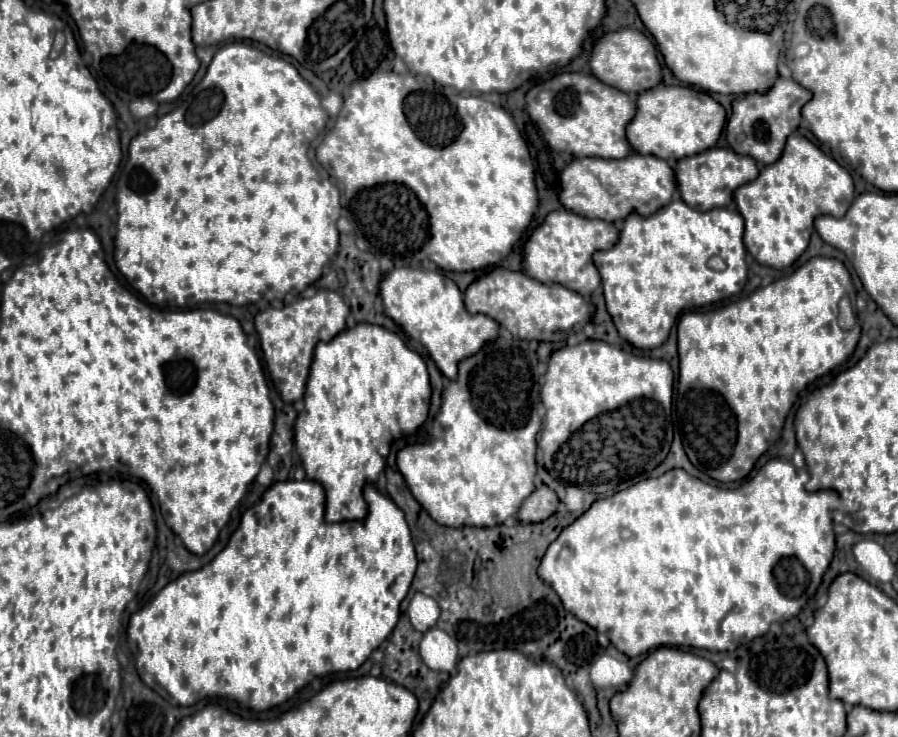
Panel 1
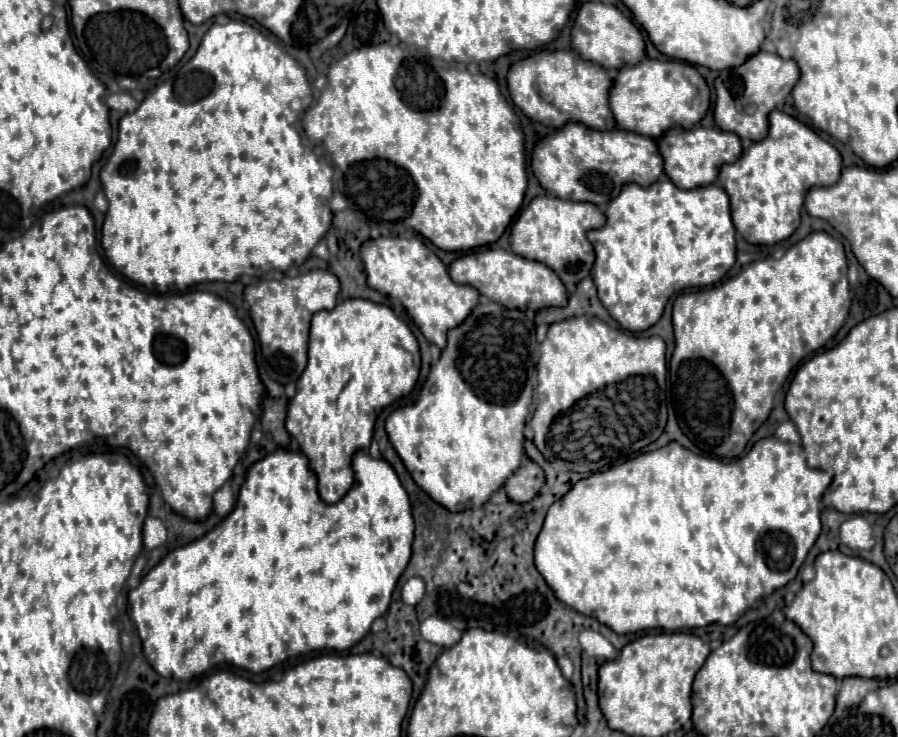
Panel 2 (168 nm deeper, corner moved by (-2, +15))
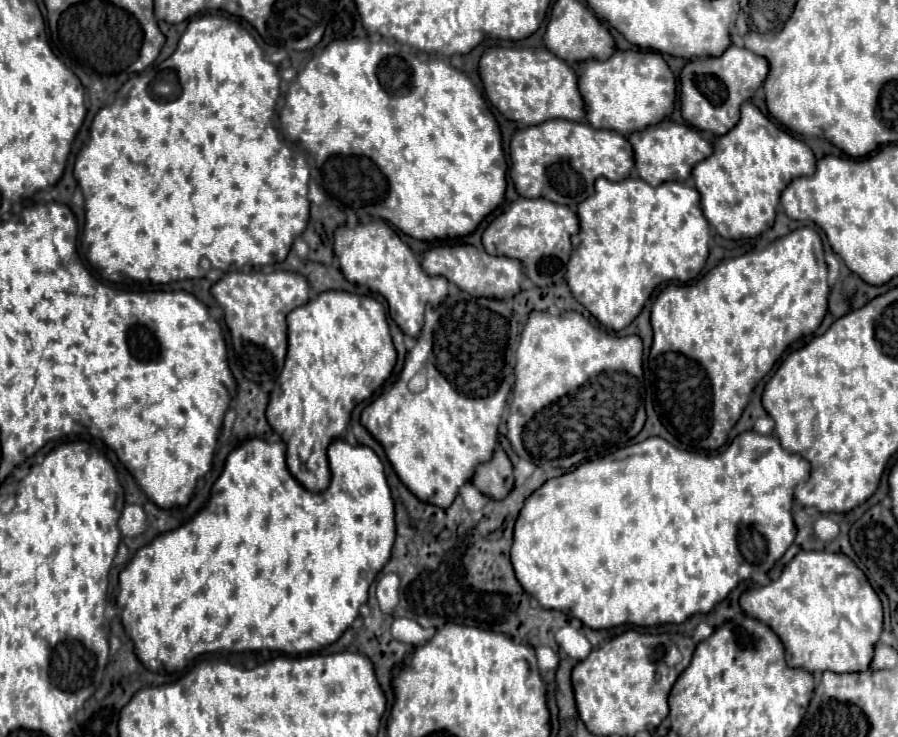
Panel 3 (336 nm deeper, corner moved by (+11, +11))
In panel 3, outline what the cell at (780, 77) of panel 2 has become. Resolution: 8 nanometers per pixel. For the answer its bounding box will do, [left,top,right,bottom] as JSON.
[681,46,769,134]

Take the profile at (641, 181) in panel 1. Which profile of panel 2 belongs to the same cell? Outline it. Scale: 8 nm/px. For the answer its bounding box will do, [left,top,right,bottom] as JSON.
[530,122,664,208]

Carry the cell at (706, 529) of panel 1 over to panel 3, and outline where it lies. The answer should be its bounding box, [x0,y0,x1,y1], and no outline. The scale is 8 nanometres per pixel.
[511,432,811,630]

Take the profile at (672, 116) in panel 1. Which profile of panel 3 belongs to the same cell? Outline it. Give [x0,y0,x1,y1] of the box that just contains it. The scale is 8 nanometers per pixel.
[579,50,677,136]

